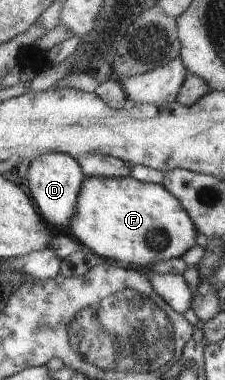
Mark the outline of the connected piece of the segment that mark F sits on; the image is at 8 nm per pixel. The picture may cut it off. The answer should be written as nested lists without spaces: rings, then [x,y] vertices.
[[[86,177],[76,197],[76,213],[72,215],[67,233],[72,234],[90,254],[130,267],[148,267],[166,259],[180,257],[196,243],[196,228],[183,205],[167,189],[157,183],[136,181],[128,177]]]

